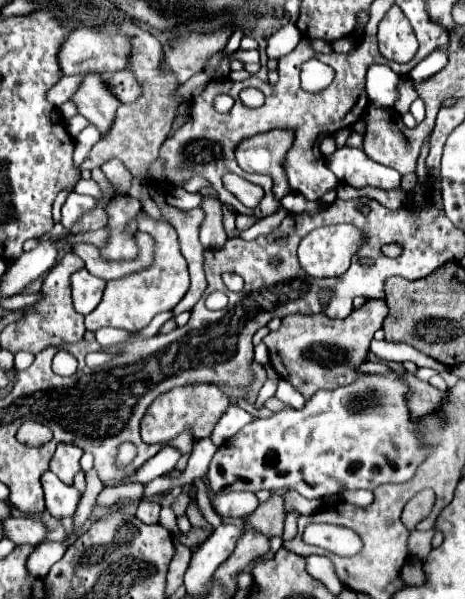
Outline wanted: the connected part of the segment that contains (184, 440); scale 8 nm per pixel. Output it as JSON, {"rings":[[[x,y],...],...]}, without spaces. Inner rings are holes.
{"rings":[[[182,431],[182,433],[174,439],[174,447],[182,449],[182,453],[190,453],[190,451],[192,451],[192,445],[194,445],[192,431]]]}

